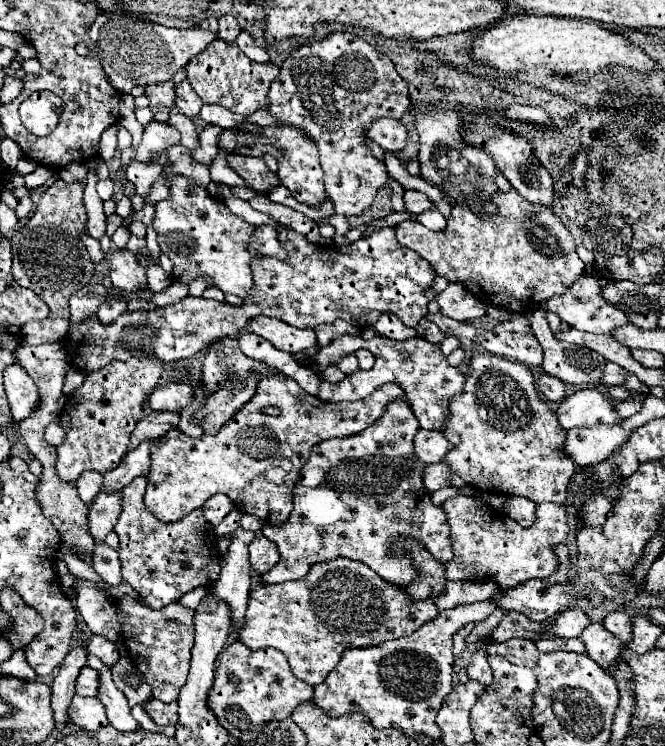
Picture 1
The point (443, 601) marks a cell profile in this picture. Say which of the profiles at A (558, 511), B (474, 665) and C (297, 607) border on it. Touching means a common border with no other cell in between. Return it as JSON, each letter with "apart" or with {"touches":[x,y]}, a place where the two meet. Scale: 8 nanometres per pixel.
{"A":{"touches":[477,580]},"B":"apart","C":{"touches":[434,604]}}

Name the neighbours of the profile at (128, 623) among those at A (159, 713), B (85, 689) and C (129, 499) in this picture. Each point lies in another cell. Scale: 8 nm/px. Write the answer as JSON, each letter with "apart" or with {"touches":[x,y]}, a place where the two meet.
{"A":{"touches":[163,701]},"B":"apart","C":{"touches":[155,608]}}

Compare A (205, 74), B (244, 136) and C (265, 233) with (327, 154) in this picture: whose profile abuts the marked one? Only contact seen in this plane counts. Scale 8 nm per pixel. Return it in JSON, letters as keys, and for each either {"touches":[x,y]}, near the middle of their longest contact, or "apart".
{"A":{"touches":[270,86]},"B":{"touches":[321,167]},"C":"apart"}

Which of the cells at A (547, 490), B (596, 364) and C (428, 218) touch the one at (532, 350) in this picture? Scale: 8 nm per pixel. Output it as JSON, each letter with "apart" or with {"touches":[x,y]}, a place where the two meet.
{"A":{"touches":[504,357]},"B":{"touches":[535,338]},"C":"apart"}

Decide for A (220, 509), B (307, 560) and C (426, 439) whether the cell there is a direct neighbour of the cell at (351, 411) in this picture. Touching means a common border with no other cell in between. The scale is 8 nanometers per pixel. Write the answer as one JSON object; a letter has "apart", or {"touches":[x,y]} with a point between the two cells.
{"A":{"touches":[220,493]},"B":{"touches":[323,441]},"C":"apart"}

